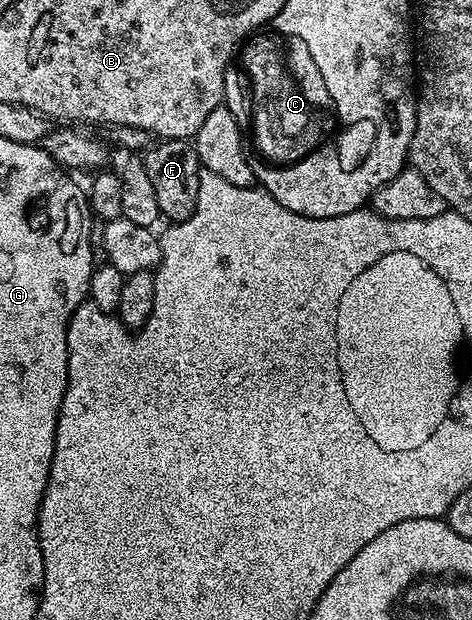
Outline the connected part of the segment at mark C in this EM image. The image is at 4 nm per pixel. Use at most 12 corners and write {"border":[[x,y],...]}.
{"border":[[276,16],[243,41],[250,170],[326,150],[368,164],[380,124],[344,120],[328,76]]}

